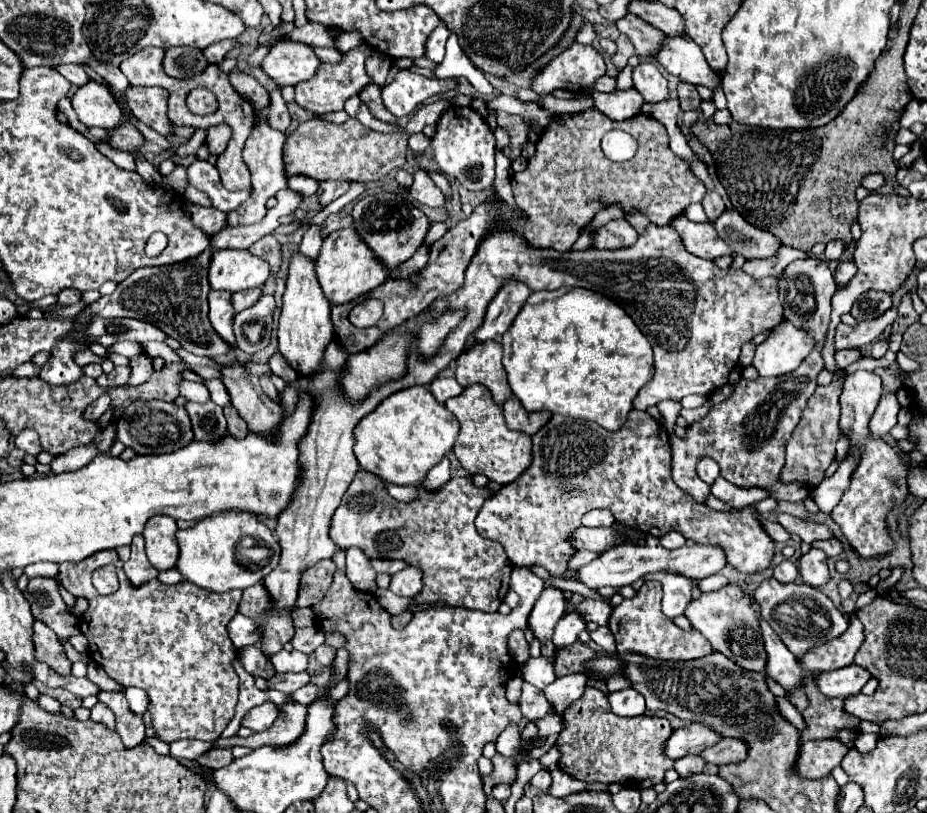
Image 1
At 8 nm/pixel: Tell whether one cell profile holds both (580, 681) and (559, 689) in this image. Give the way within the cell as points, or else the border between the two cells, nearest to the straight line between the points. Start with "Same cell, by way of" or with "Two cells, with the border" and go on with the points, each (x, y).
Same cell, by way of (569, 681)

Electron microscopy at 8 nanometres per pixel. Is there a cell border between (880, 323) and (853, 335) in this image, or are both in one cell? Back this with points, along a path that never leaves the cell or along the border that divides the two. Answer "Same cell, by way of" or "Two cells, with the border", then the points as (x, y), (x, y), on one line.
Same cell, by way of (866, 337)

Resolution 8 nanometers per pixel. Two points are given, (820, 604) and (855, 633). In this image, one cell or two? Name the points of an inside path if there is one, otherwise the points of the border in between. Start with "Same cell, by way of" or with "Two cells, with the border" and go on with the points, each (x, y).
Two cells, with the border (813, 650), (818, 649), (820, 646), (826, 645), (828, 642), (834, 641), (836, 638), (841, 637), (842, 634), (845, 634), (849, 626), (849, 621)

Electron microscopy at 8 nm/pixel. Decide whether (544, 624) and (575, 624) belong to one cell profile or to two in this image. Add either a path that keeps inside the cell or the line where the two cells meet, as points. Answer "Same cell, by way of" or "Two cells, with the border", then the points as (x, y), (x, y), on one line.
Two cells, with the border (556, 652), (554, 650), (553, 643), (554, 628), (556, 627), (556, 624), (564, 617), (565, 613)

